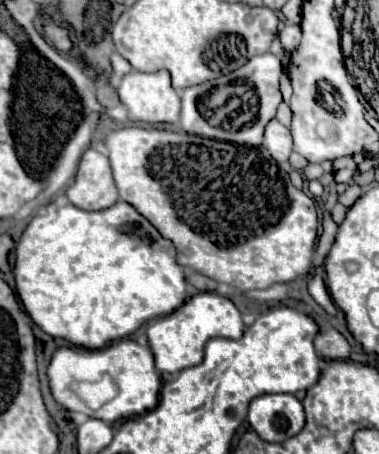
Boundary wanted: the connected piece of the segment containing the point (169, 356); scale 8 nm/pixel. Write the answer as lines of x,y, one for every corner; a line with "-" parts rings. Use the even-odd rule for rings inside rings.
196,293
174,313
154,319
146,329
146,337
150,343
148,347
154,353
156,369
162,373
180,373
188,367
198,365
202,361
204,343
208,339
218,335
236,335
238,339
242,337
242,333
244,333
244,323
240,311
230,299
216,293

